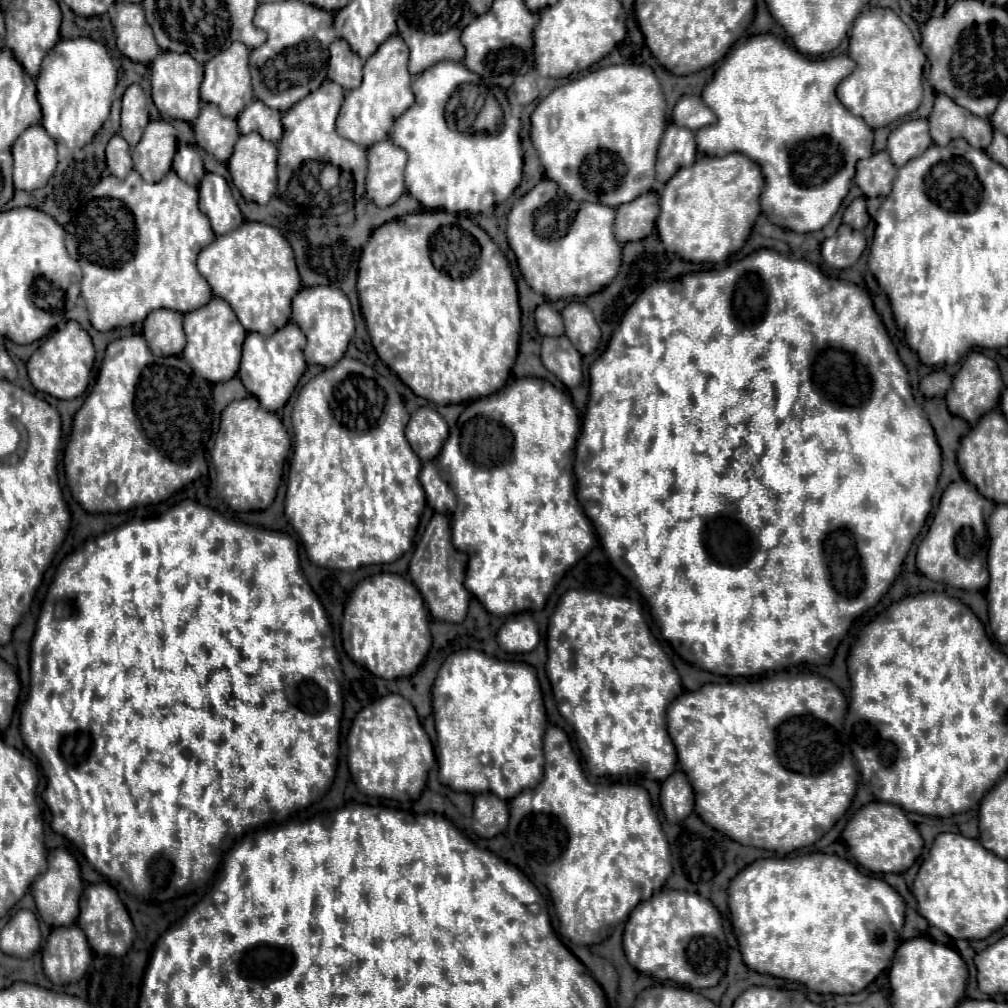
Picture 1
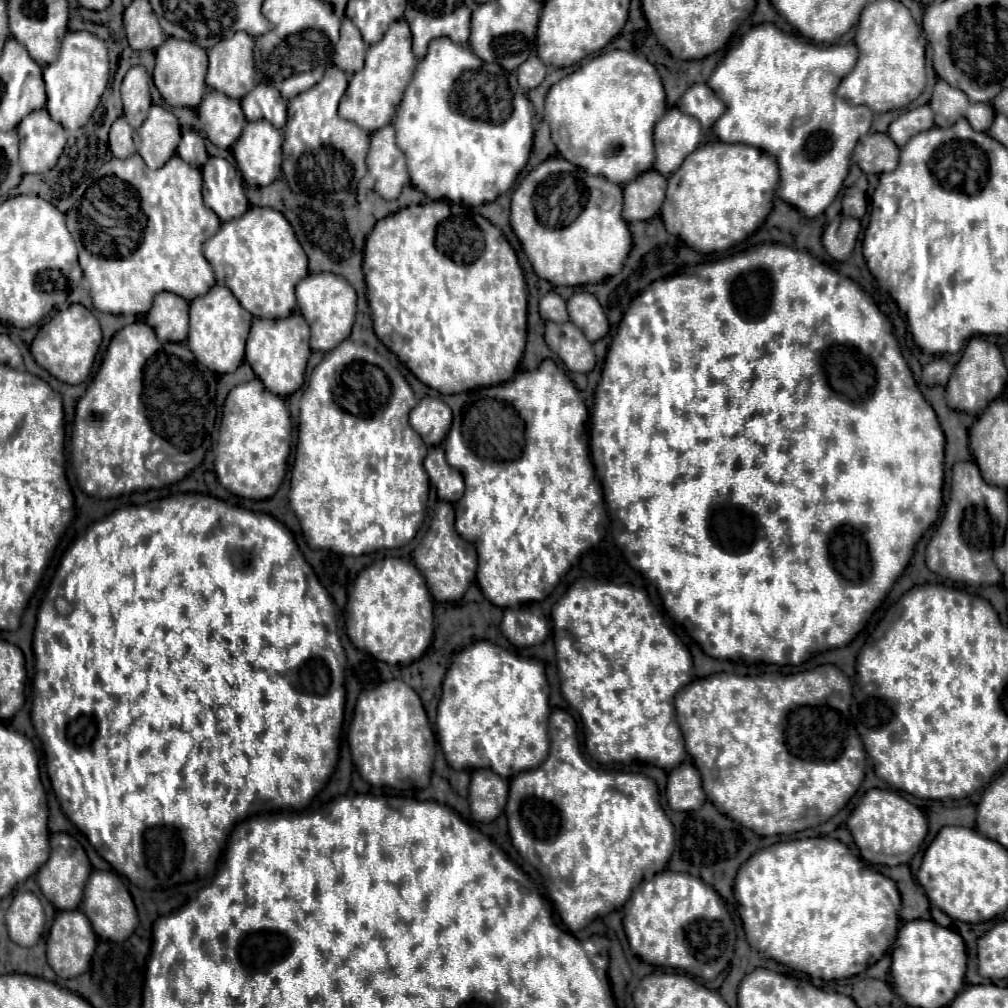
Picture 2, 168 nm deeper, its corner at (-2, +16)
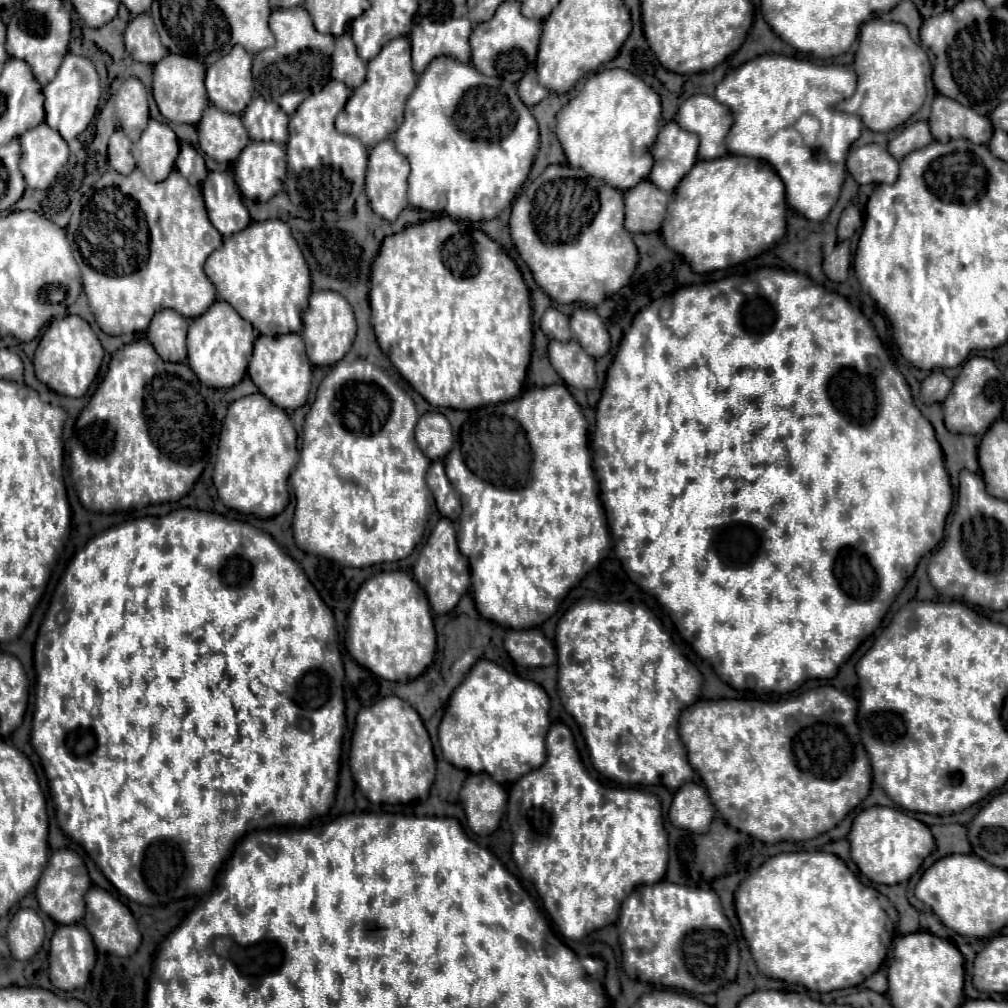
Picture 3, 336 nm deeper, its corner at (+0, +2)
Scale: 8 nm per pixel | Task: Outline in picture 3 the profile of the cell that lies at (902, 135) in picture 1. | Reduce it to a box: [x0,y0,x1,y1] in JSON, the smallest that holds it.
[889,122,933,160]

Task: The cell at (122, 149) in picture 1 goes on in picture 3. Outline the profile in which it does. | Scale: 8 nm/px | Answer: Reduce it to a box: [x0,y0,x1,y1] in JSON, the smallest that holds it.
[109,130,135,174]

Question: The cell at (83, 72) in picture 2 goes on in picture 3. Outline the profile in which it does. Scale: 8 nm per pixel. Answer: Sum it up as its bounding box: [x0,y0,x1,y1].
[43,52,101,142]

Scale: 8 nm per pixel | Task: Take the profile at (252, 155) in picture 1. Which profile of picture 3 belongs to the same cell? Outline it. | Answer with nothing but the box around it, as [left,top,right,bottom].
[235,142,285,202]

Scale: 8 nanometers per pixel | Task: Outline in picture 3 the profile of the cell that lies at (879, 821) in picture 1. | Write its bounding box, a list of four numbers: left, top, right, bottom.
[847,806,935,884]

